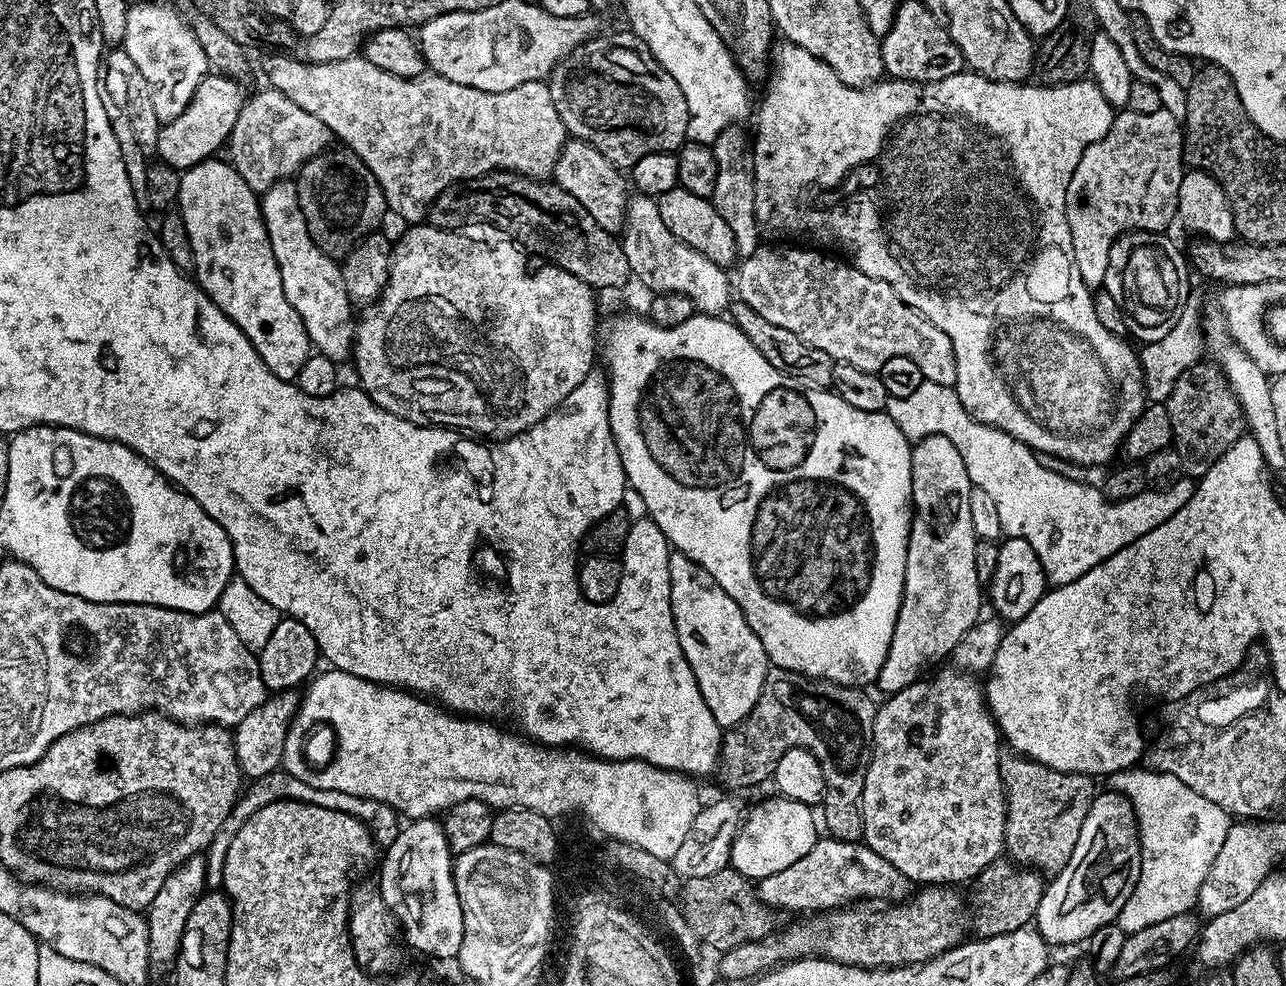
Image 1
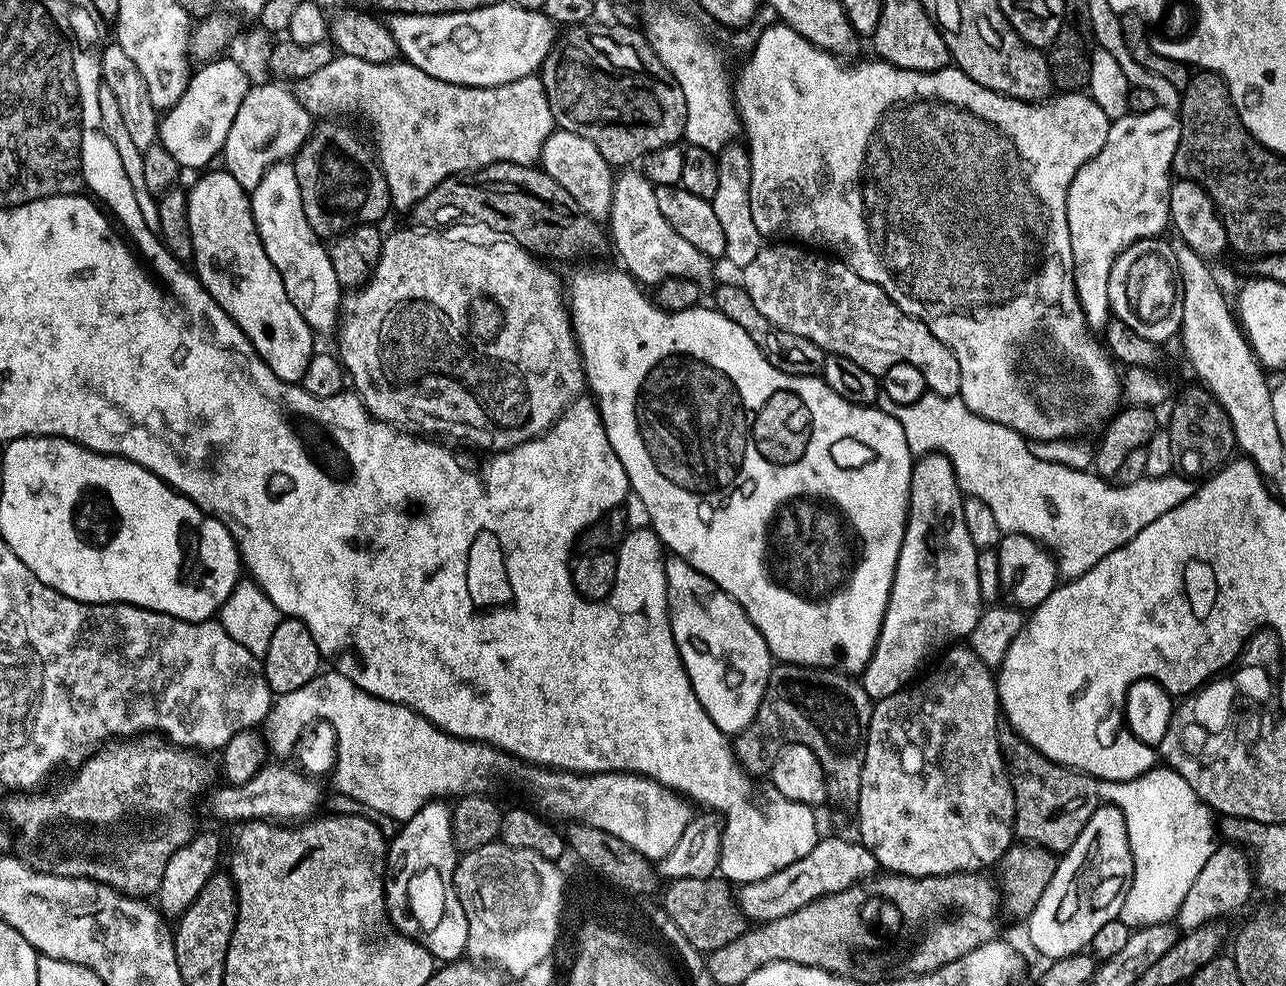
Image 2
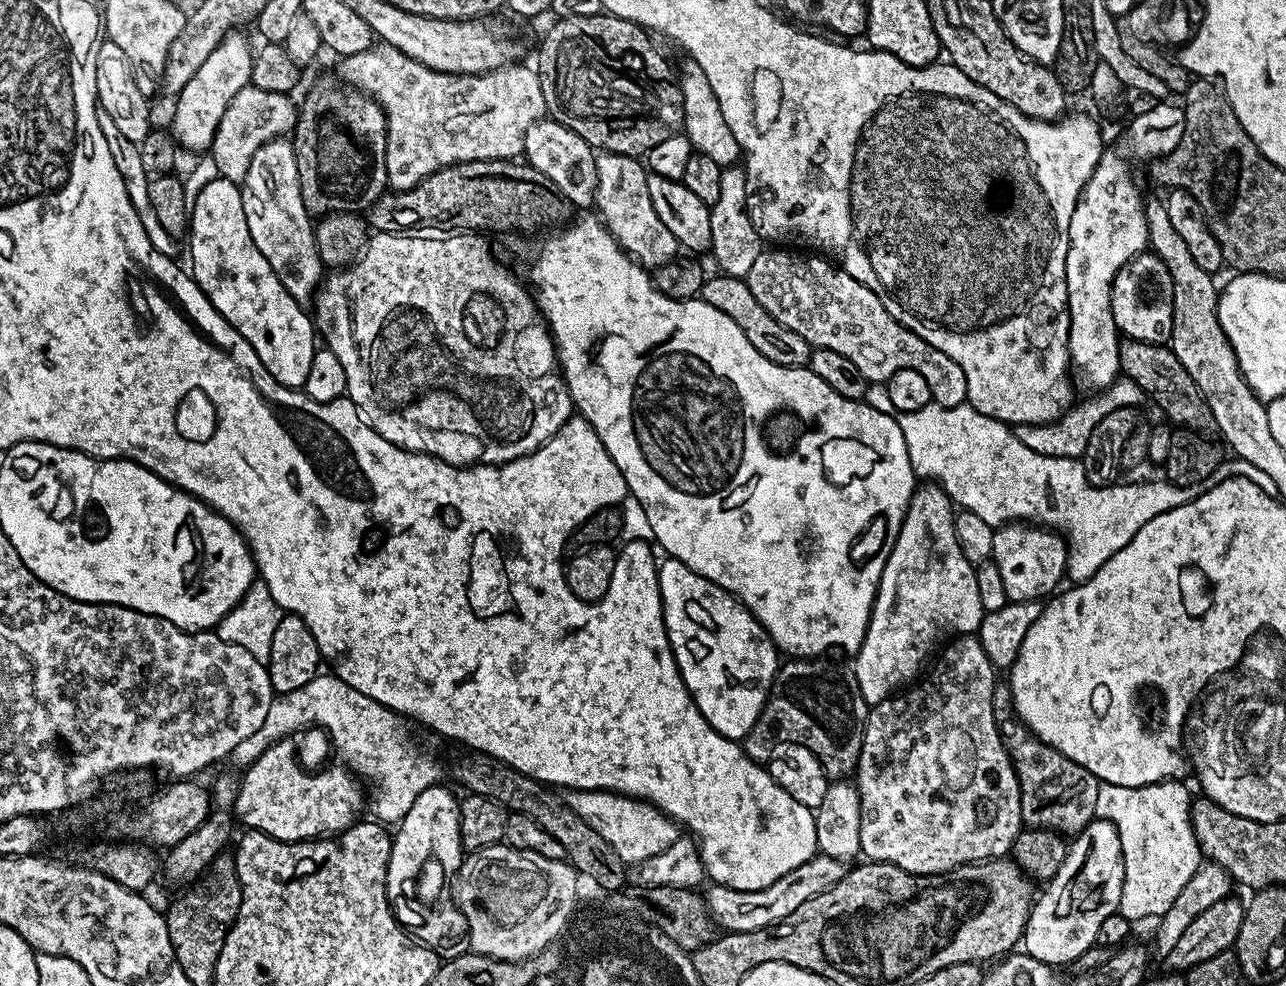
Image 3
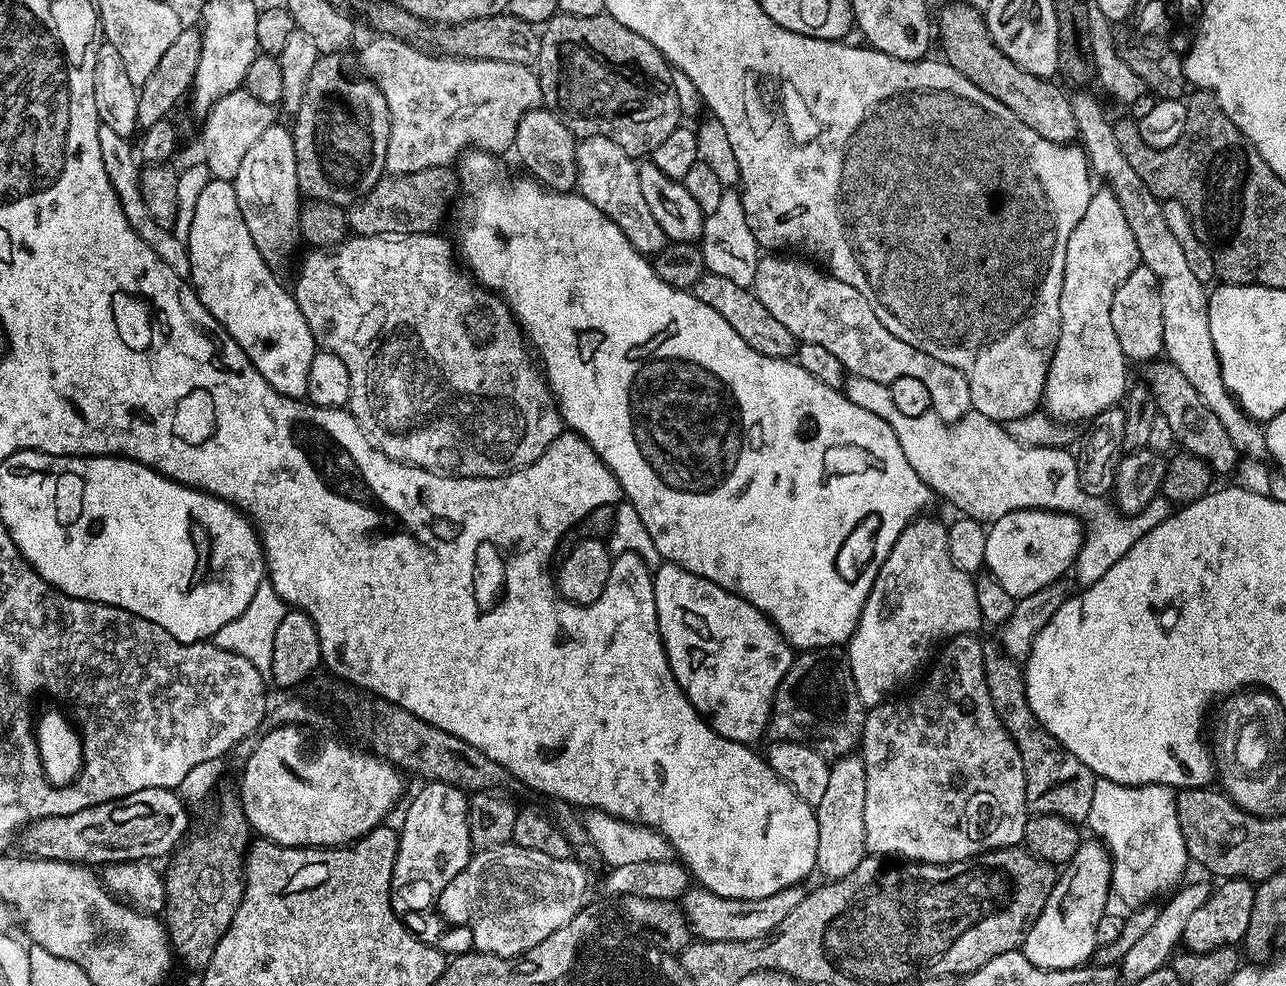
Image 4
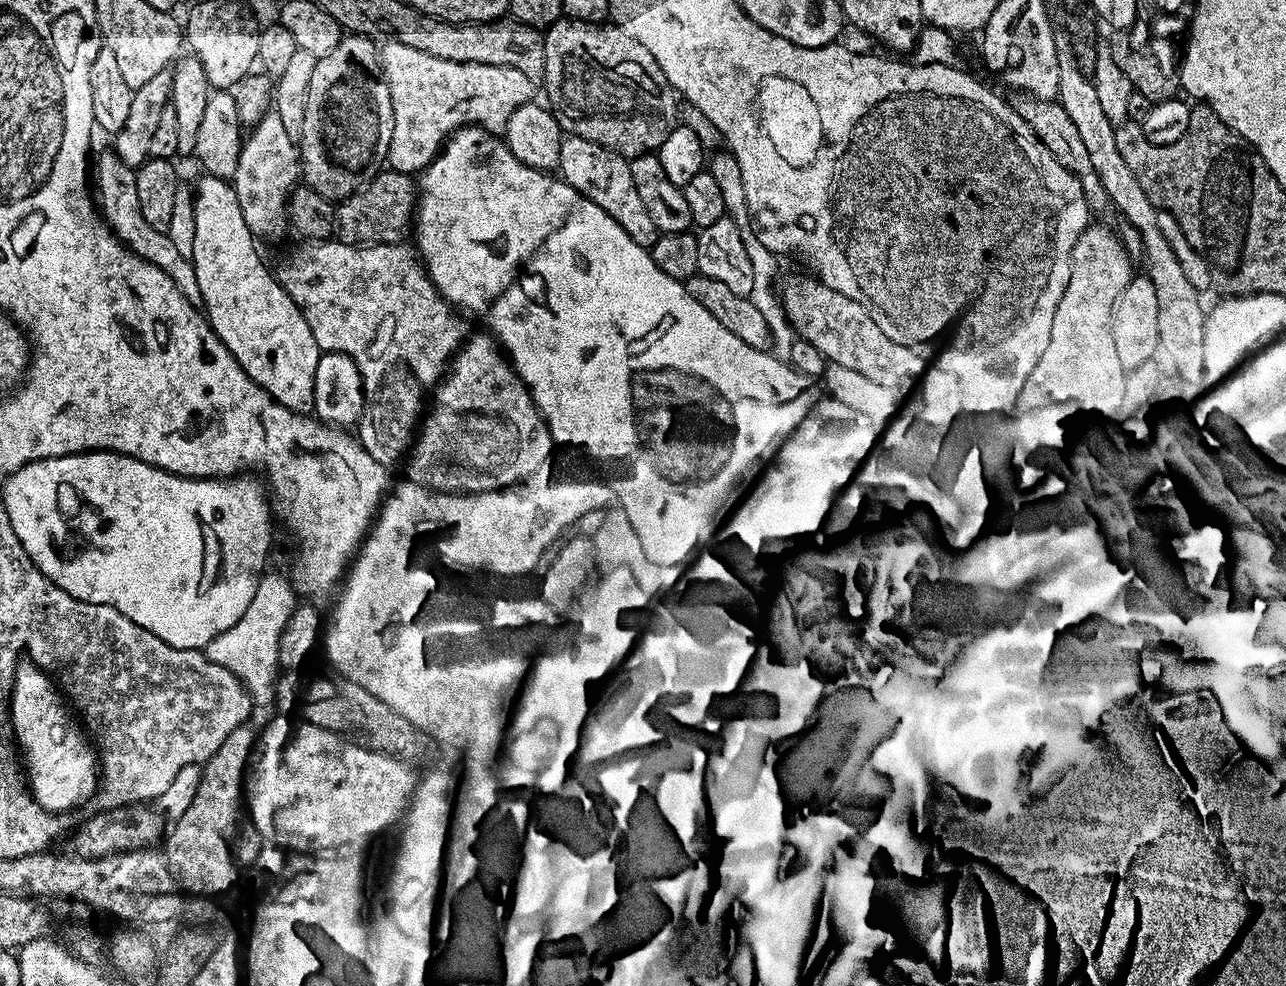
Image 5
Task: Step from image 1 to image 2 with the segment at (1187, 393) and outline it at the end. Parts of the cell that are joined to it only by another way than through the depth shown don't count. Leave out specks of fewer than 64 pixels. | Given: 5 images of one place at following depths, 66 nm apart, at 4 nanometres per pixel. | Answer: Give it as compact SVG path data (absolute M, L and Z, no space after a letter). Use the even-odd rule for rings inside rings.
M1195 387L1181 394L1180 401L1172 408L1172 417L1166 424L1166 430L1174 446L1175 471L1189 478L1207 478L1233 455L1236 439L1230 418L1220 403L1209 394L1207 388Z

